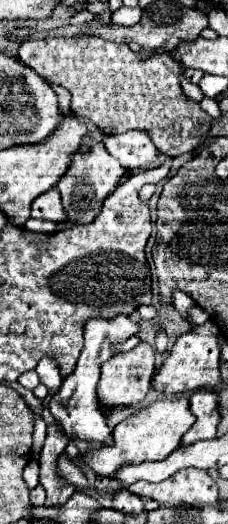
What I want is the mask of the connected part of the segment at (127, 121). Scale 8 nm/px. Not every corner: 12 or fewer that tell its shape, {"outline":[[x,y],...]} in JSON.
{"outline":[[100,37],[20,43],[106,135],[168,157],[208,139],[180,61]]}

